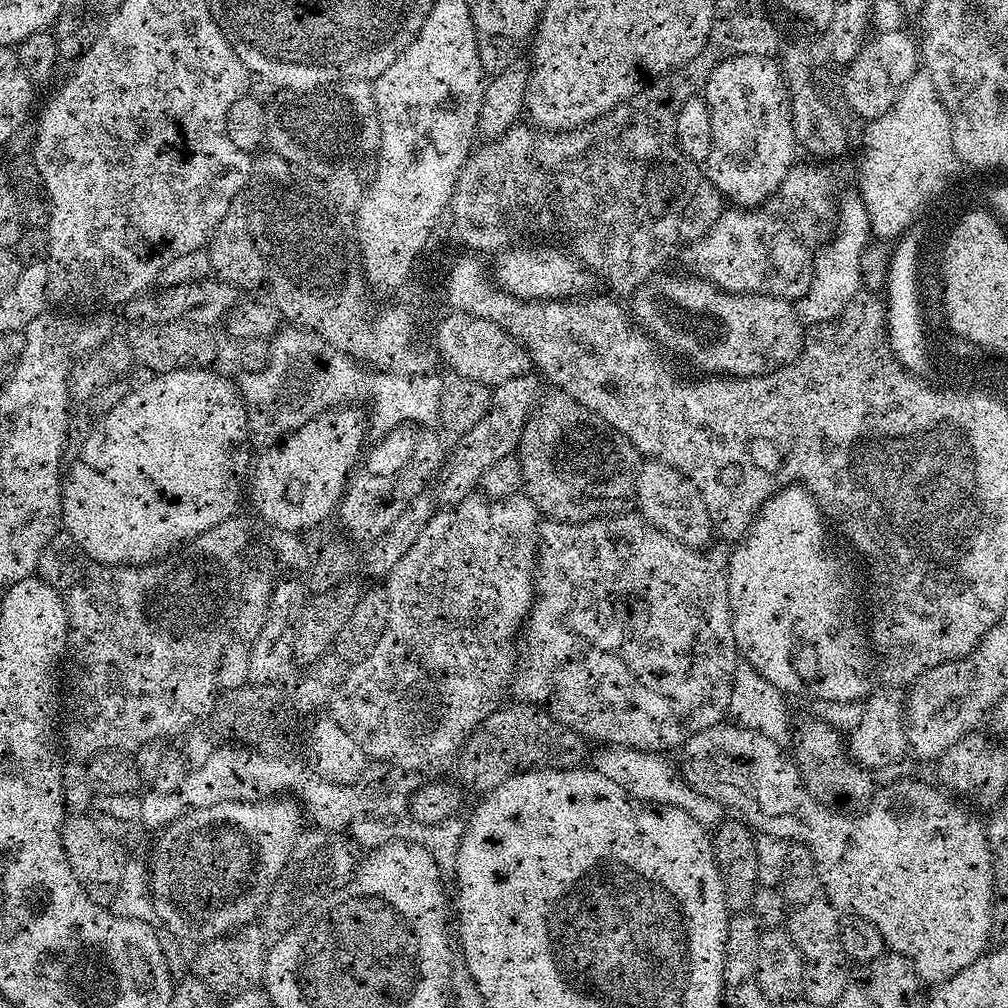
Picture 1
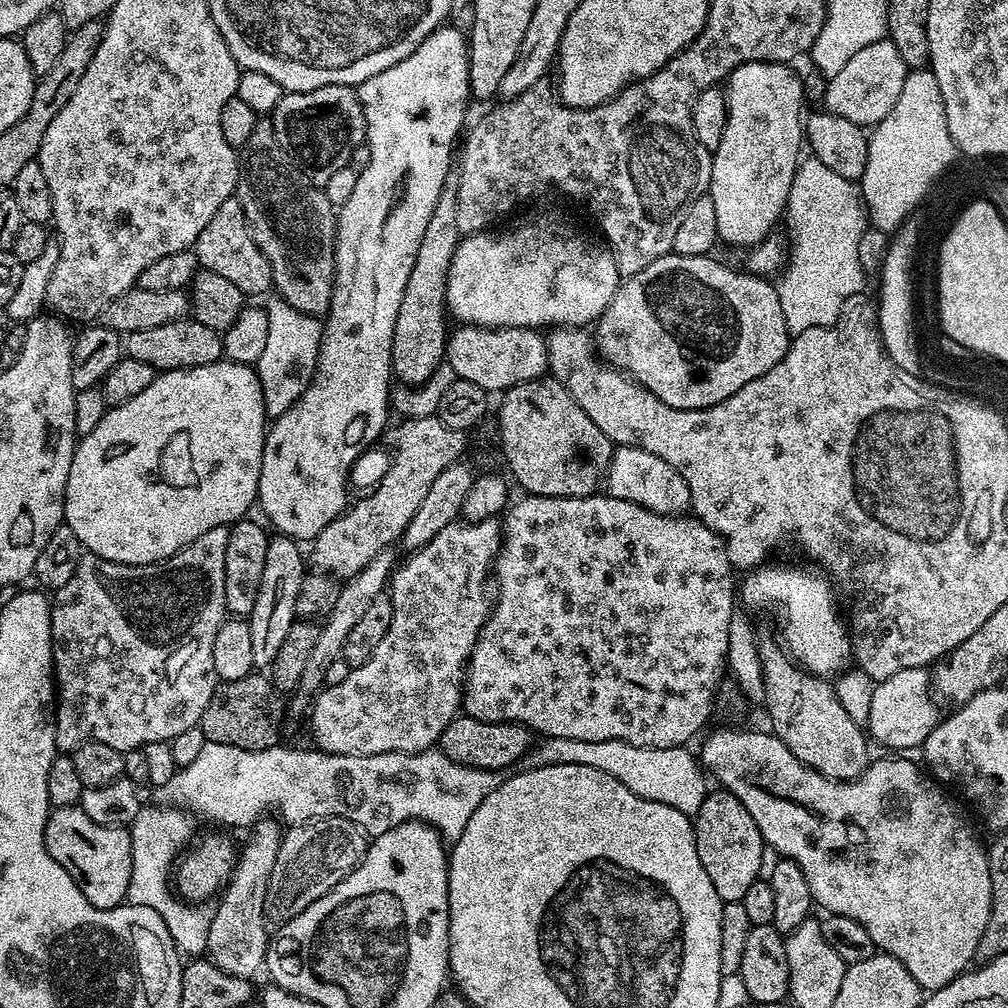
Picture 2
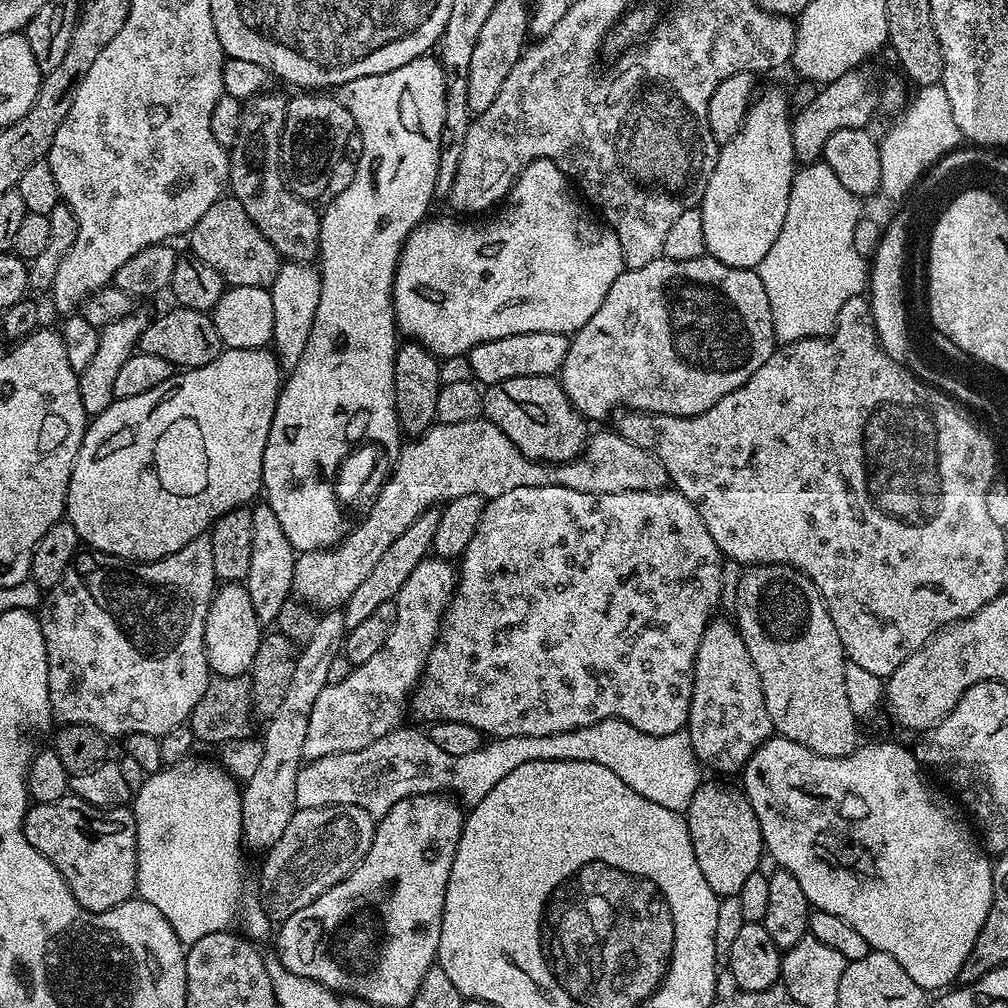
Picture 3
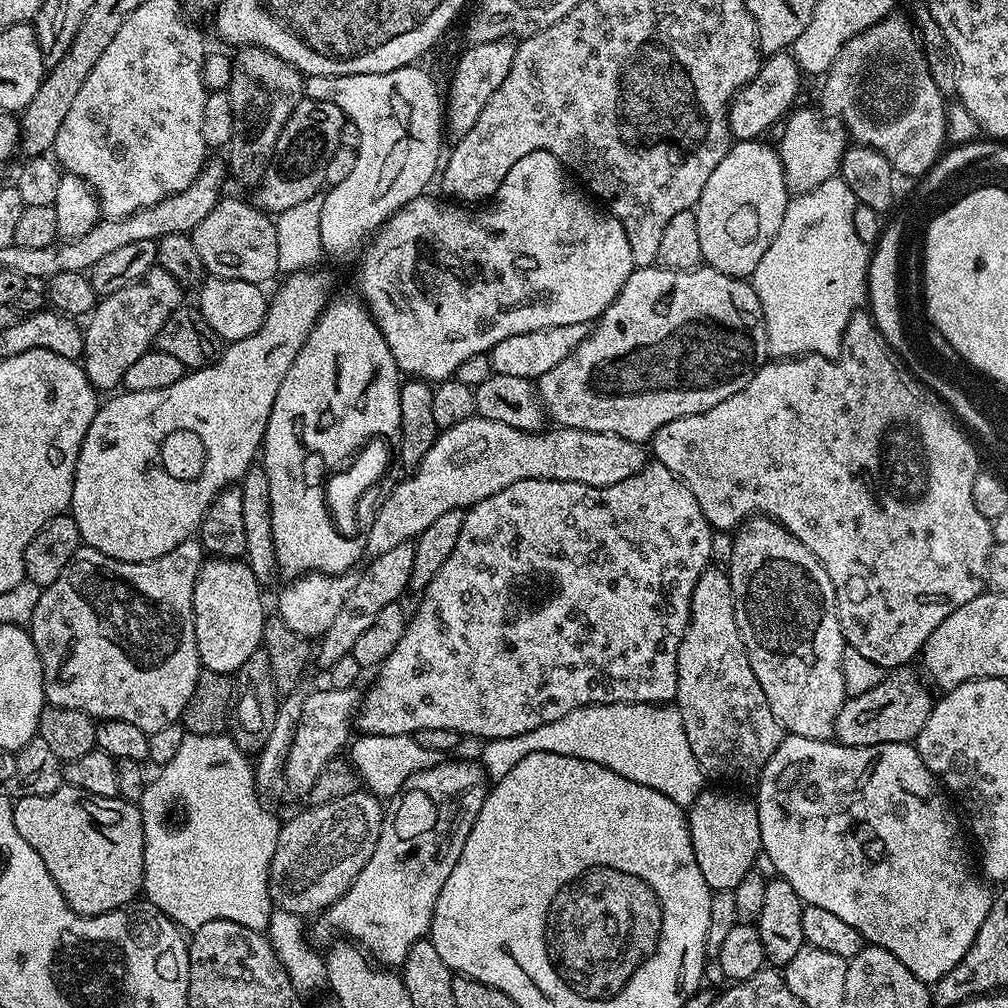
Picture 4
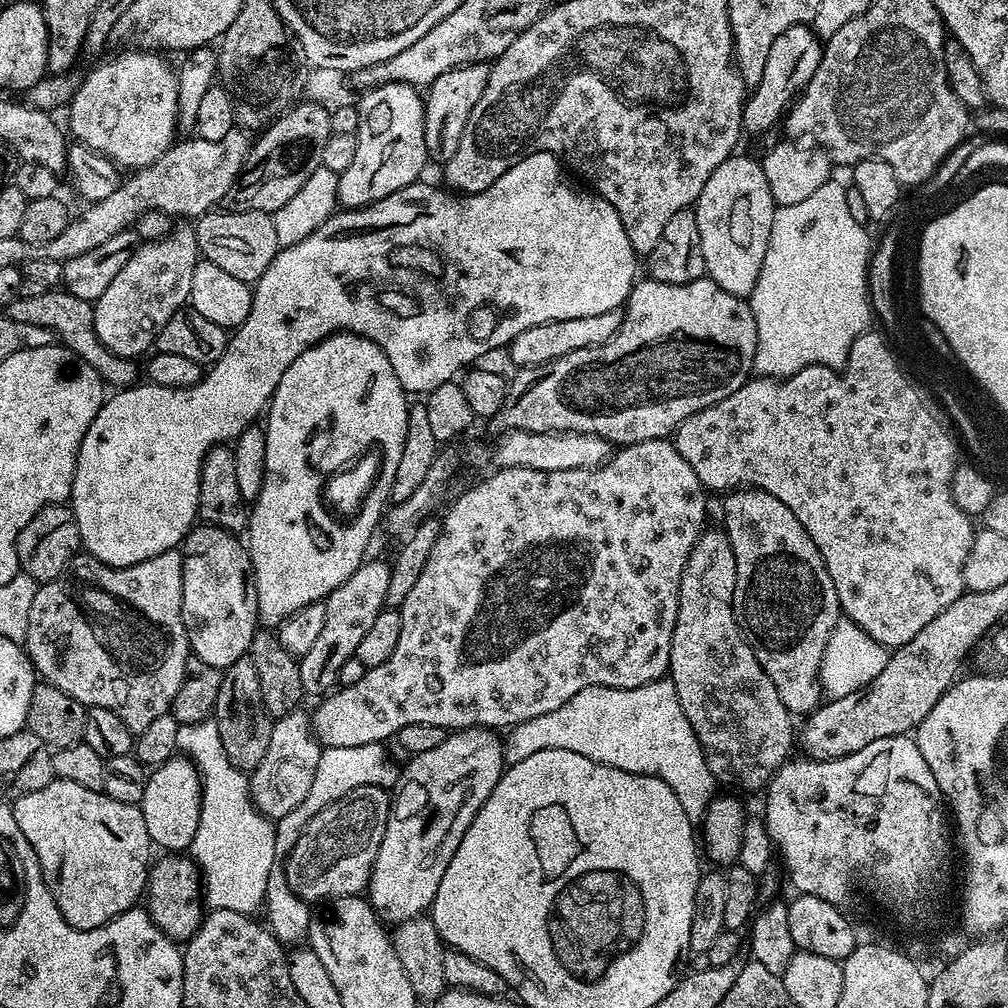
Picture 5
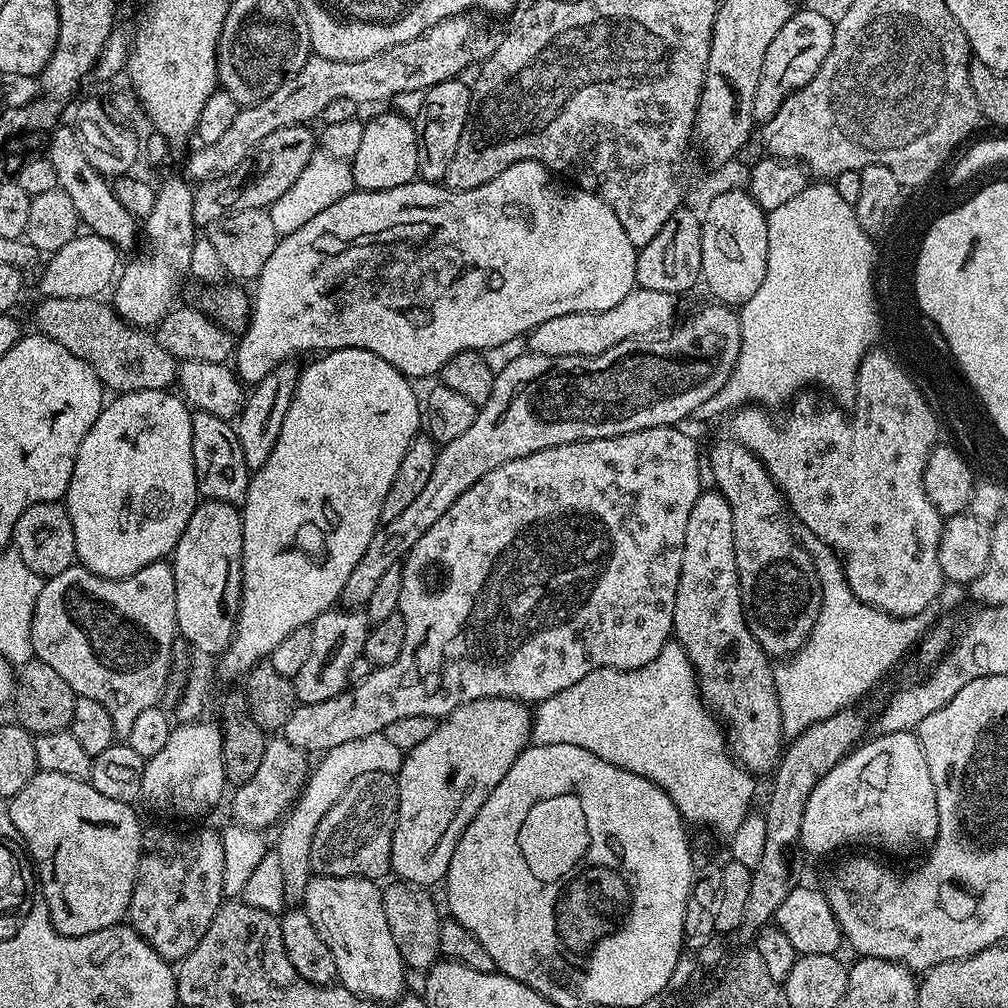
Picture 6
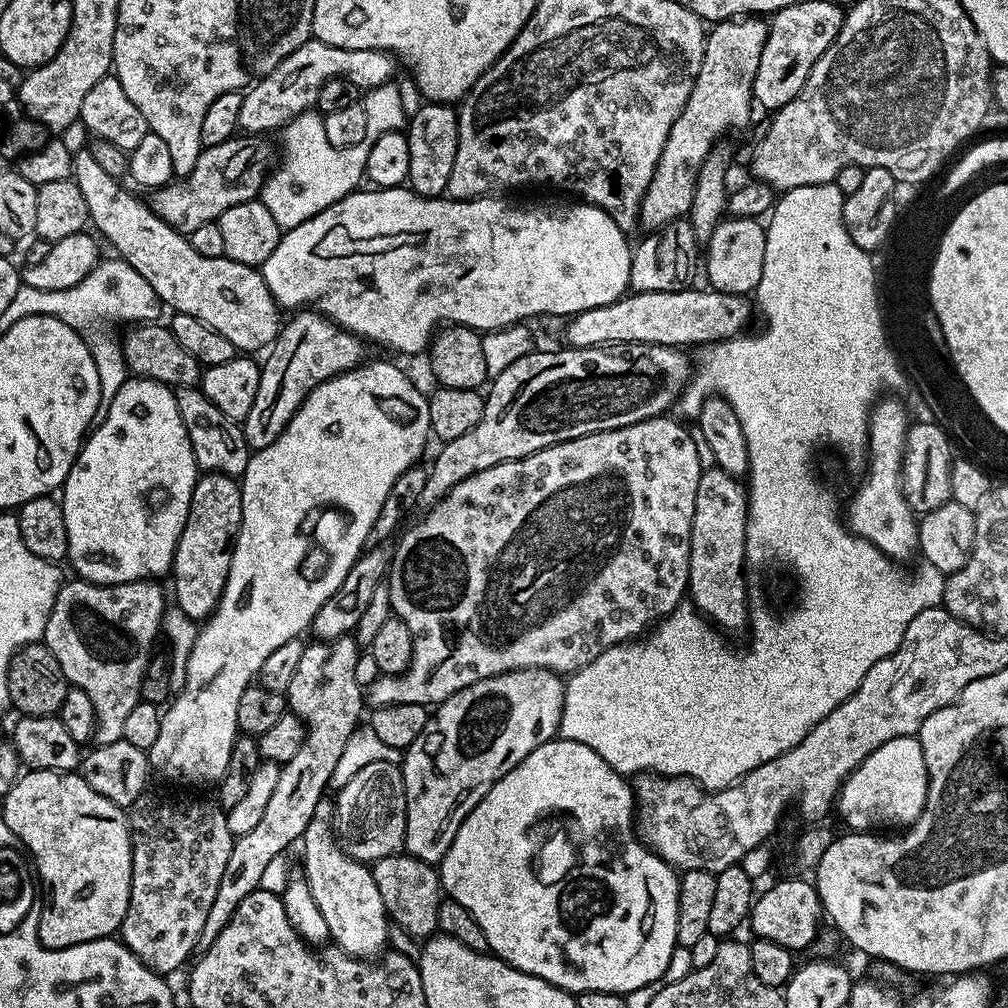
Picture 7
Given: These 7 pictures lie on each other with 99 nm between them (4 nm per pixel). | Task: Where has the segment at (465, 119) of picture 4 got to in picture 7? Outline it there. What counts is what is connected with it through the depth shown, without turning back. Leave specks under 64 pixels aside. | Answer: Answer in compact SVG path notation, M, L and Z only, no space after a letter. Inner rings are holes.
M421 103L416 113L411 113L406 124L410 146L410 170L407 183L420 196L443 197L448 190L450 170L454 170L454 154L458 146L458 112L450 104Z

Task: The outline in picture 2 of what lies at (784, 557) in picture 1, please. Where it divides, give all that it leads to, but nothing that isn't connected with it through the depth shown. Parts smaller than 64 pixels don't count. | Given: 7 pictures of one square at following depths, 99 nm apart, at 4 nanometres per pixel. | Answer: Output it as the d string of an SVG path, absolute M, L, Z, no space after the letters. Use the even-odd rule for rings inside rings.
M784 564L768 567L757 566L745 575L748 577L738 588L743 607L748 610L773 608L780 632L784 635L783 647L801 668L813 676L832 678L845 671L852 660L852 642L841 613L838 608L836 613L832 605L834 588L827 575L819 571L807 572L804 568L787 568Z

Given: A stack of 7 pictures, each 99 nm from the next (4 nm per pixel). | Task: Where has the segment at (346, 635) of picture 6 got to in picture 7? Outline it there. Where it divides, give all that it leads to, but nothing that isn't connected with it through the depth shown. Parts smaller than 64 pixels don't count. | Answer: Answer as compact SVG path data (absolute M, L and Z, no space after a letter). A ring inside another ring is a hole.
M352 634L333 640L316 640L305 647L286 693L287 707L305 726L304 741L302 746L298 746L298 754L281 767L274 794L258 826L254 826L250 834L233 839L230 859L226 862L226 871L222 873L214 906L210 906L210 914L206 914L202 934L196 943L197 949L209 948L234 910L238 910L242 898L265 883L264 875L272 860L278 859L295 840L297 843L303 837L306 826L310 826L310 818L314 818L314 810L318 810L318 802L325 799L324 790L329 789L334 766L338 766L346 738L350 738L352 731L361 723L360 711L366 708L365 693L354 679L354 666L358 666L361 651L361 645L356 643Z

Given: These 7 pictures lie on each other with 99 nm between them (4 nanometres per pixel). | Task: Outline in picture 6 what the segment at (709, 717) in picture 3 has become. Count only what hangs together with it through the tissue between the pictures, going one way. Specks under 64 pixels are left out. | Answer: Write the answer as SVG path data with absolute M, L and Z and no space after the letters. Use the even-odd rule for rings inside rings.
M715 490L701 491L686 521L682 574L678 574L672 631L675 643L681 644L696 671L696 682L700 686L700 698L705 708L719 721L726 733L728 751L733 761L749 774L771 773L780 762L782 745L786 740L776 693L776 673L768 653L762 650L746 626L734 550L734 514L730 514L730 502L726 502L723 494Z

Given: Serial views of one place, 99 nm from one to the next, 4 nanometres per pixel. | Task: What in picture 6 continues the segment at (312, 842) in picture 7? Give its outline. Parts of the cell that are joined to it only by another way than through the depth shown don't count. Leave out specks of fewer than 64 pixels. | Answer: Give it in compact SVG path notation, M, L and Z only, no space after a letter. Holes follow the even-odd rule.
M313 875L306 886L302 907L310 922L314 922L314 930L318 930L322 942L330 946L330 954L334 954L336 974L344 988L350 990L355 996L361 996L364 1000L375 1000L381 1005L388 1003L391 1005L405 995L406 965L402 954L398 954L394 934L390 934L390 922L386 922L384 893L377 881L357 876Z

